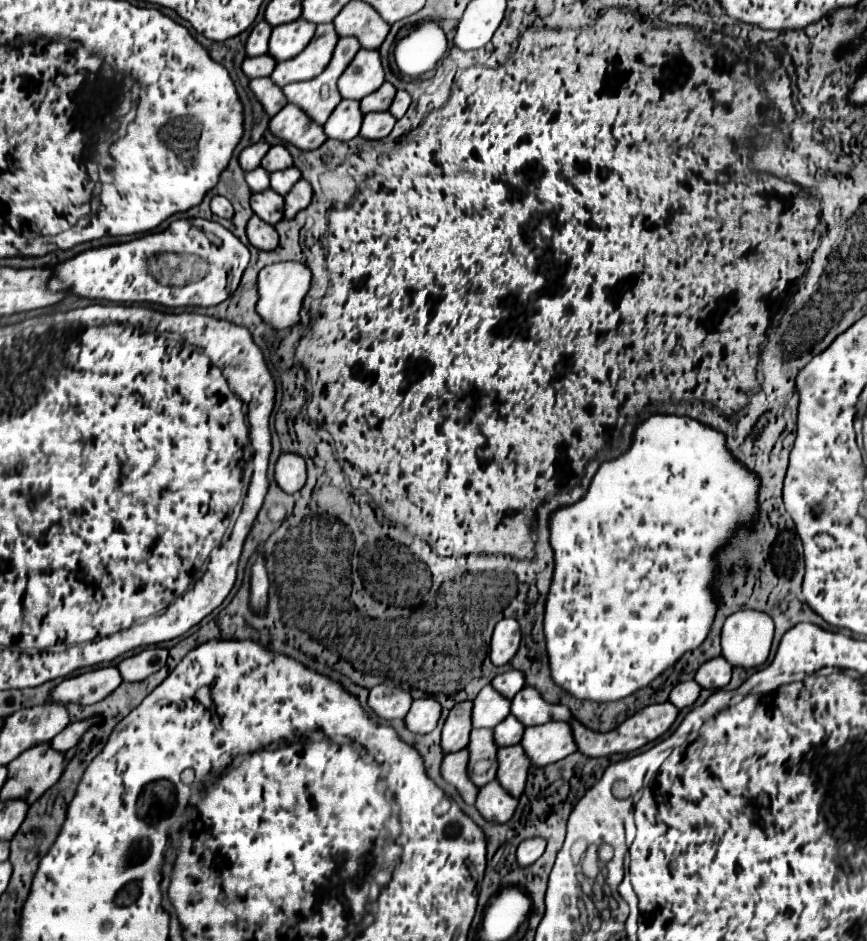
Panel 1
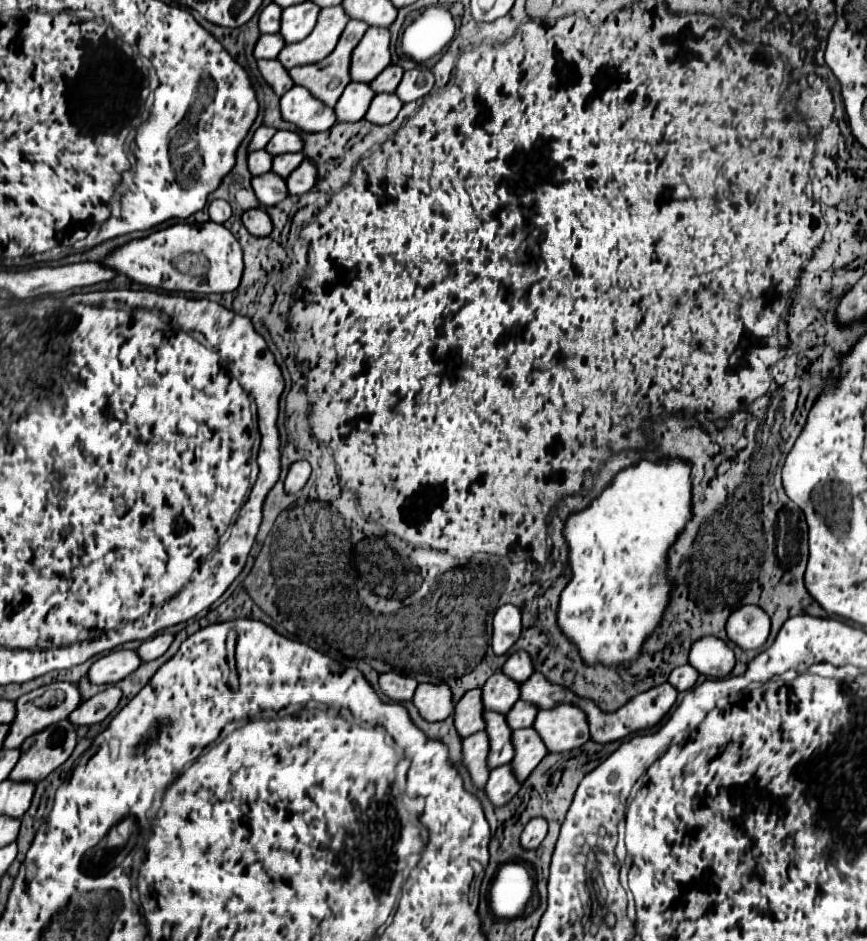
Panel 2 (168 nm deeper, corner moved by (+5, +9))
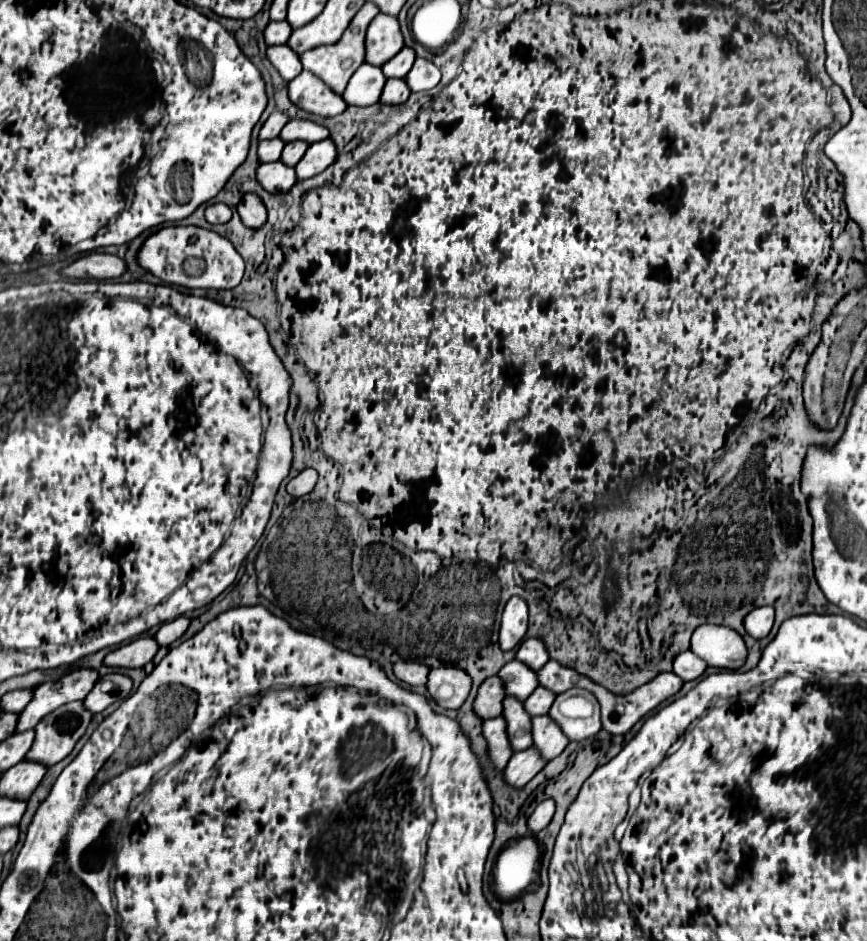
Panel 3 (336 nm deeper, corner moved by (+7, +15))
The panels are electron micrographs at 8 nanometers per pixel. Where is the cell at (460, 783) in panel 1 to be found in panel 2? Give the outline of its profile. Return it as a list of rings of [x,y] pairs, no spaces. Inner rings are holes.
[[[479,731],[475,735],[469,735],[461,741],[461,753],[463,753],[463,765],[471,775],[471,781],[477,789],[483,787],[489,775],[487,767],[487,735],[485,731]]]

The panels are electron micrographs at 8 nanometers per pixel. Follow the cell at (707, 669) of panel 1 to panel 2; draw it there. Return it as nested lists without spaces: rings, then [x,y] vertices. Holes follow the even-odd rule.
[[[707,637],[699,639],[699,643],[693,643],[689,653],[689,665],[693,665],[703,675],[723,679],[731,673],[735,665],[735,655],[727,643],[715,637]]]

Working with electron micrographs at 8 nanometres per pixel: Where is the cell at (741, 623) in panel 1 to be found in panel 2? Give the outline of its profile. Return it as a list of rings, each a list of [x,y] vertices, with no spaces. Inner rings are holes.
[[[743,605],[735,609],[725,623],[727,637],[745,651],[759,649],[767,641],[769,629],[769,615],[757,605]]]

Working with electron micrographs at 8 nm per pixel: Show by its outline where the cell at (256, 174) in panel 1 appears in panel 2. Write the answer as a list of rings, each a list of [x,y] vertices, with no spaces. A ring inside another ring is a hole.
[[[253,151],[249,153],[247,157],[247,163],[249,163],[249,171],[251,175],[263,175],[263,173],[269,173],[271,171],[271,161],[273,161],[273,155],[269,155],[267,151]]]

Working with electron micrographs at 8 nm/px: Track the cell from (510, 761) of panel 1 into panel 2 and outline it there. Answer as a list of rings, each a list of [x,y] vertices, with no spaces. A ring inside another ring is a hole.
[[[519,729],[511,733],[511,745],[513,745],[513,759],[511,769],[519,783],[527,779],[527,775],[537,767],[537,763],[547,755],[547,749],[539,735],[535,735],[535,729]]]

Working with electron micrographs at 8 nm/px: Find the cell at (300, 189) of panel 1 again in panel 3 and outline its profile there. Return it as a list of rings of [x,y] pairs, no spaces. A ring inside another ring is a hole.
[[[325,139],[325,141],[317,141],[313,143],[305,157],[299,161],[299,165],[295,165],[295,171],[297,171],[297,179],[303,181],[303,179],[309,179],[309,177],[315,177],[319,175],[321,171],[325,171],[329,165],[333,165],[337,159],[337,147],[331,139]]]

